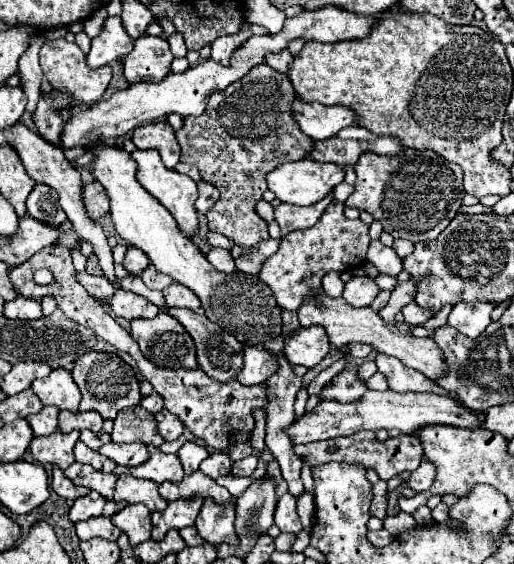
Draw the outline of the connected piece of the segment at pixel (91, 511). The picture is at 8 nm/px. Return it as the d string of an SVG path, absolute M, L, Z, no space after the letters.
M89 491L89 495L75 499L75 503L73 503L71 511L69 511L69 519L73 523L77 523L77 521L85 521L89 517L99 517L99 515L111 517L111 515L119 513L125 505L127 503L121 503L121 501L119 503L109 501L109 499L101 497L101 495L97 495L97 491Z

